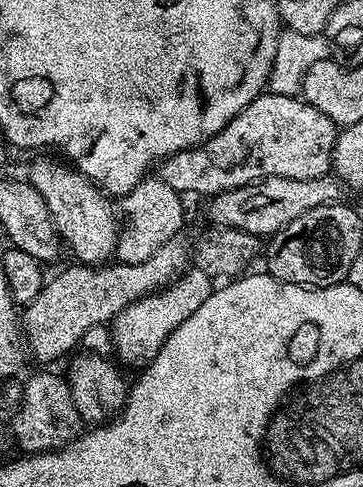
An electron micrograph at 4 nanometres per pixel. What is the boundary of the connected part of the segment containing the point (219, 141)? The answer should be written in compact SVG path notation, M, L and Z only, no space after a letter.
M264 92L258 94L237 117L229 120L229 124L225 124L221 132L217 132L200 146L194 146L164 158L158 163L157 177L182 196L188 196L188 194L214 196L226 190L241 188L250 182L262 182L265 178L288 178L289 180L326 178L331 170L336 133L335 122L329 120L325 112L317 112L317 108L304 102L302 97Z

